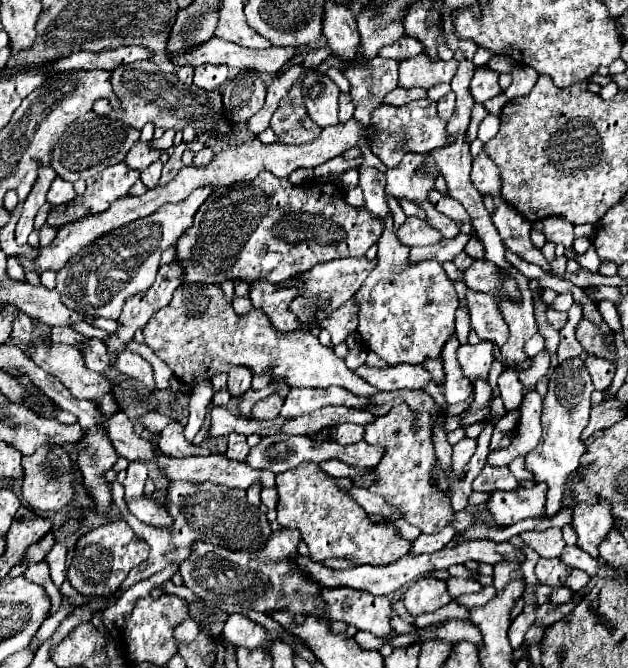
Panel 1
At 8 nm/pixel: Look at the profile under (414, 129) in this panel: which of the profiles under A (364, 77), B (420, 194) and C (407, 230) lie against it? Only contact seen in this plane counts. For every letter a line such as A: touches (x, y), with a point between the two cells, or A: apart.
A: touches (372, 111)
B: touches (404, 155)
C: apart

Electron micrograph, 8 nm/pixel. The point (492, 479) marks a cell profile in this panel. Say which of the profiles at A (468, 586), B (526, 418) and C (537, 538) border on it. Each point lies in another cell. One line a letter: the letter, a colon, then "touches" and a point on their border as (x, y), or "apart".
A: apart
B: touches (496, 466)
C: apart

